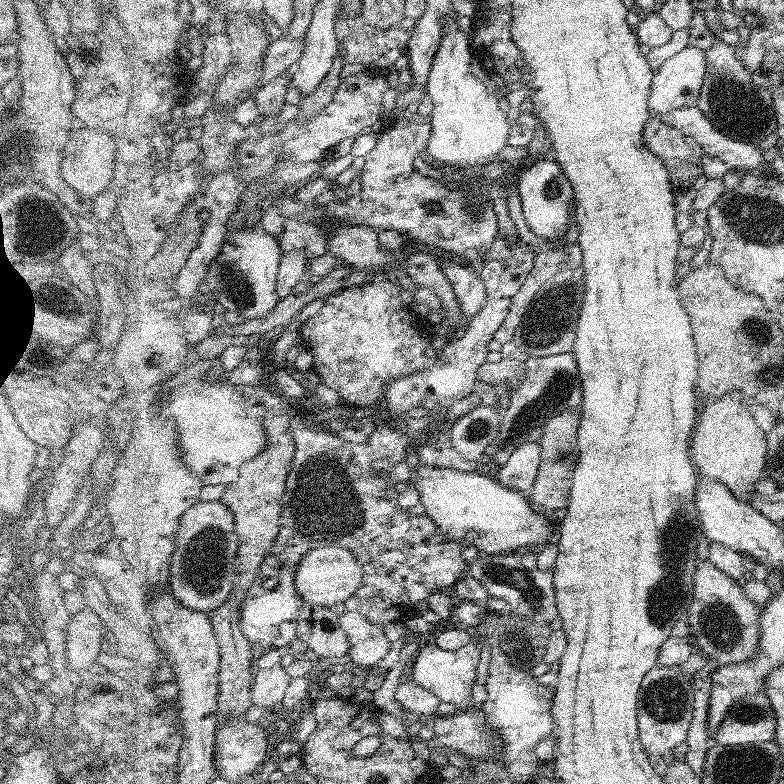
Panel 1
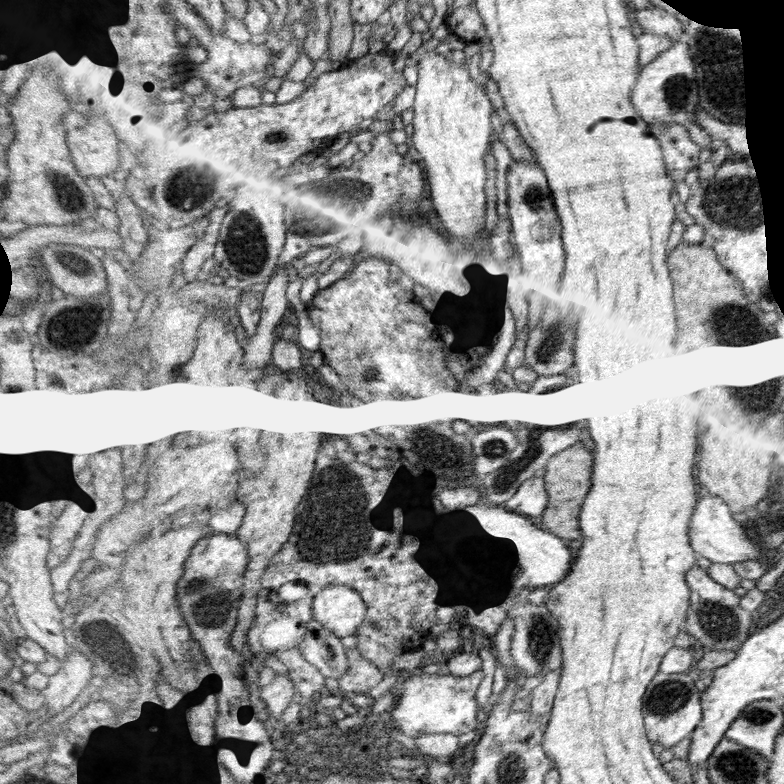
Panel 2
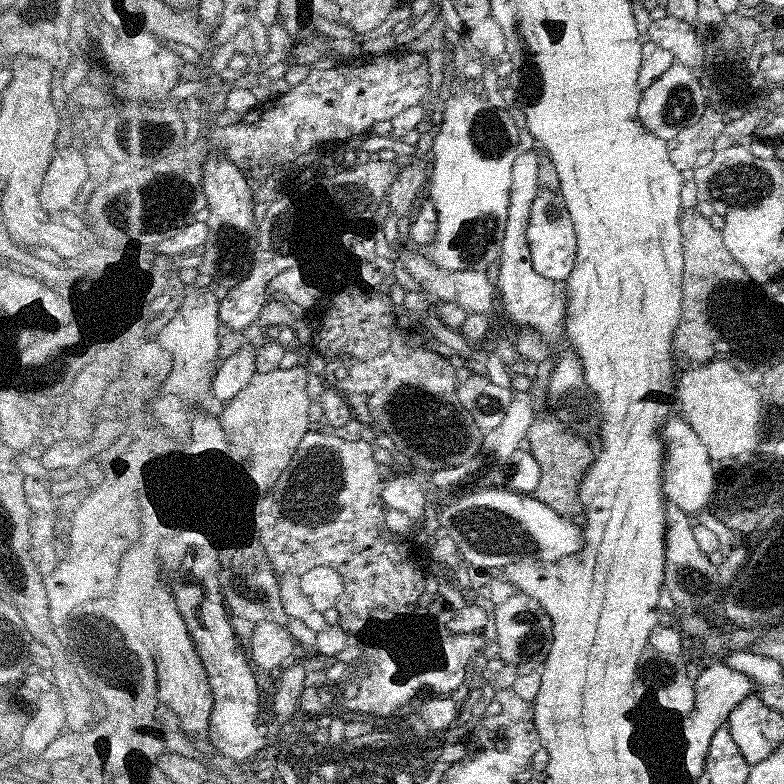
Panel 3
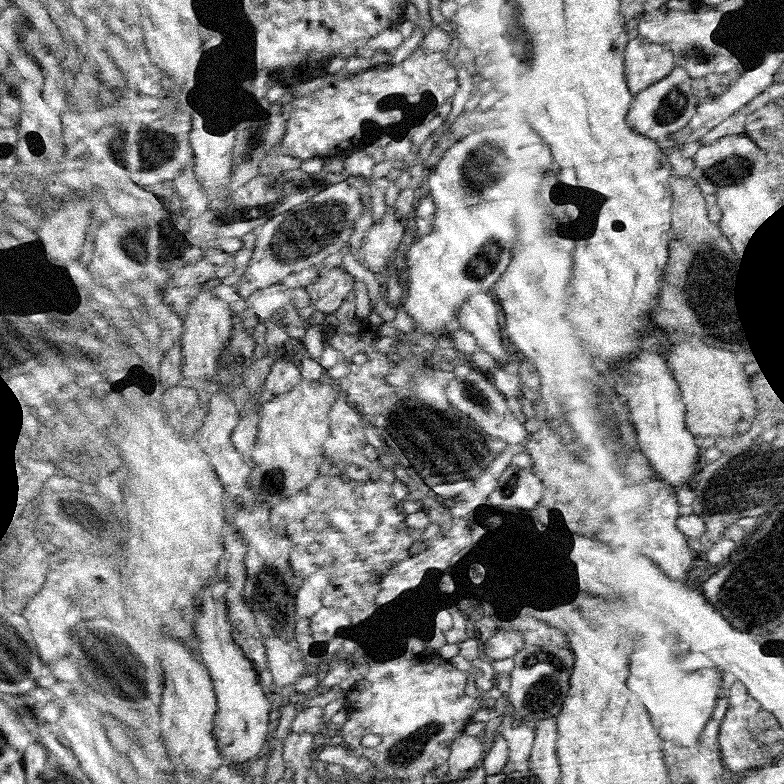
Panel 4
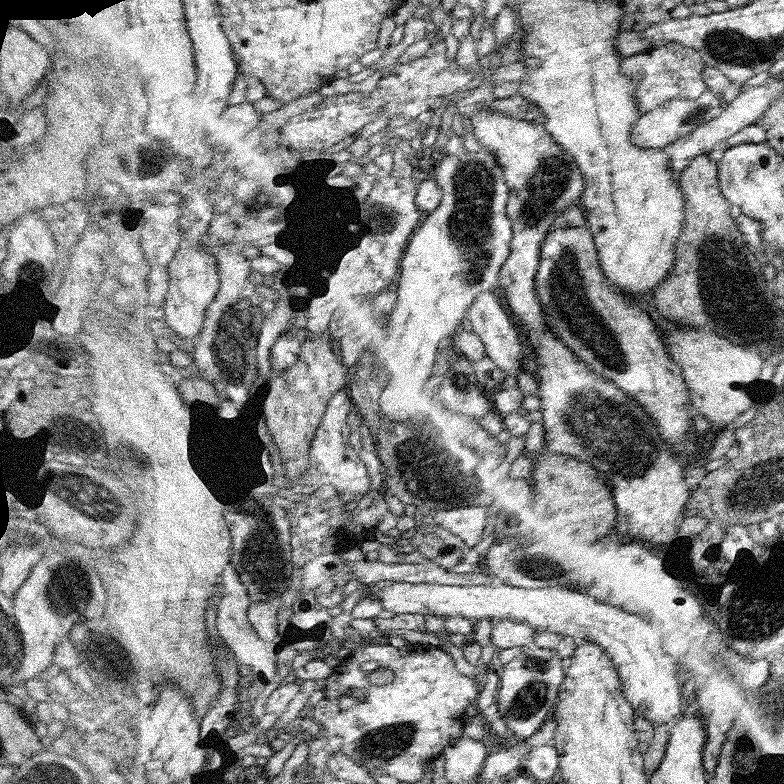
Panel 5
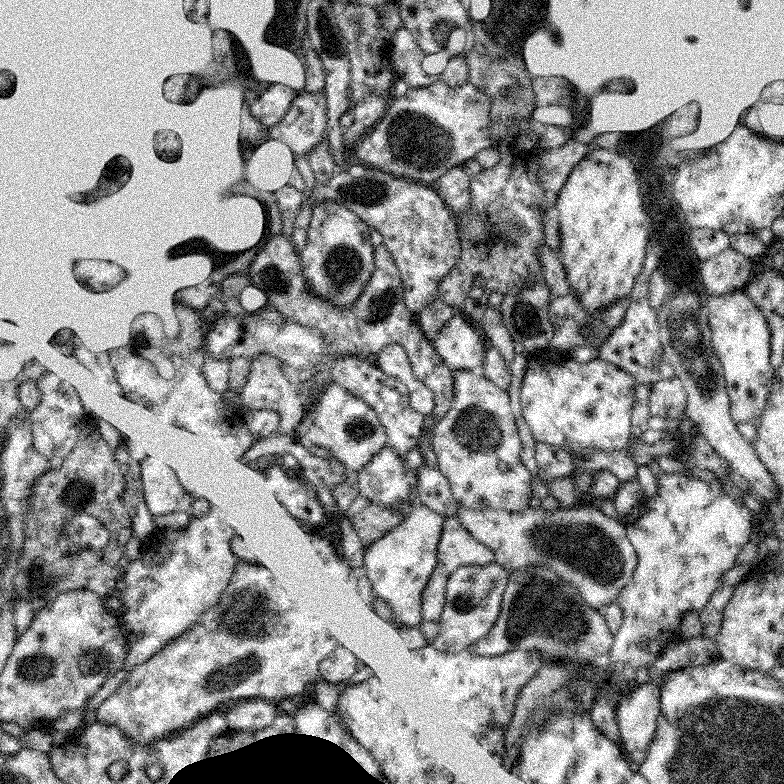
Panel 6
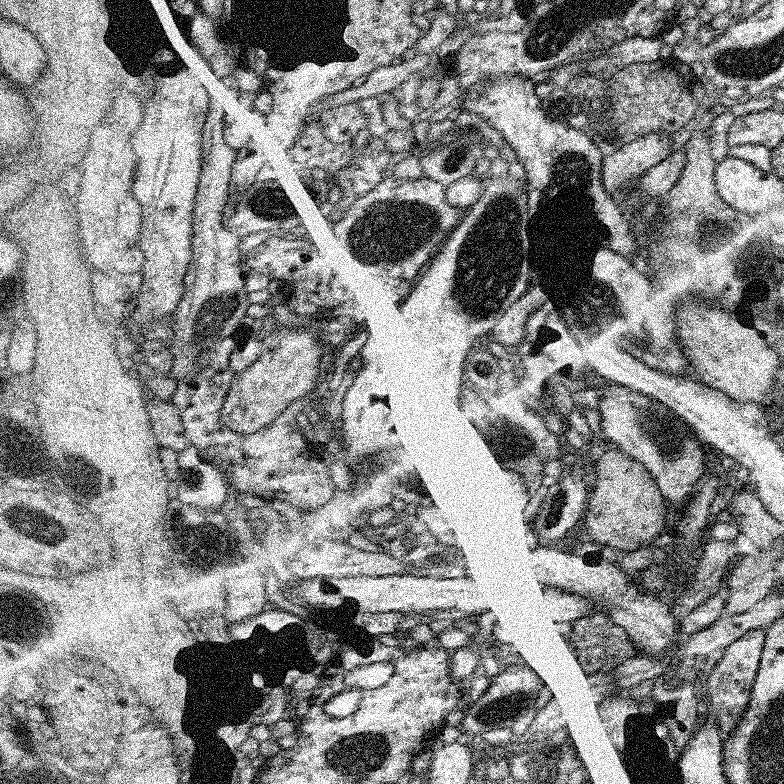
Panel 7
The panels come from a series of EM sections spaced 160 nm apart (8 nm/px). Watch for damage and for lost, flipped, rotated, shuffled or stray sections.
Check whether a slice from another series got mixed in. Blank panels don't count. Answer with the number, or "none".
6

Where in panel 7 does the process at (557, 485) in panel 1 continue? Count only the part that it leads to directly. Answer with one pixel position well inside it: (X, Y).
(625, 507)

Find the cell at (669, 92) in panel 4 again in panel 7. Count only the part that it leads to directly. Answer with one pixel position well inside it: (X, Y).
(631, 161)

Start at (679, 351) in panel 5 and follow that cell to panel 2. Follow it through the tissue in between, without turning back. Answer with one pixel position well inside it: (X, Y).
(736, 465)

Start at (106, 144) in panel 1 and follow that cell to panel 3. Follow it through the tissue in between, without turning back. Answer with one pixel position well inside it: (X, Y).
(66, 173)

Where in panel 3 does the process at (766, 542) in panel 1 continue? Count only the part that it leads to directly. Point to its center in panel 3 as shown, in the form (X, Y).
(690, 481)

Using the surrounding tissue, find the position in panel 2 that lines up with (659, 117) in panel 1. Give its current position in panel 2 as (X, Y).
(650, 101)

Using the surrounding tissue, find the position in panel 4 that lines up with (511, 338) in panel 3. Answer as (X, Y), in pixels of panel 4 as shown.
(509, 348)

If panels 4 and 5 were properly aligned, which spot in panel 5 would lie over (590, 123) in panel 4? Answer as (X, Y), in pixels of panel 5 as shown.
(603, 129)

